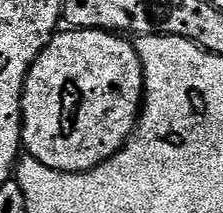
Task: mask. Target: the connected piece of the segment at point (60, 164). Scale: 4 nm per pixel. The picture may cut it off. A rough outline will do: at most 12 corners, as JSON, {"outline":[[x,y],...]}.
{"outline":[[110,31],[52,36],[22,147],[90,171],[136,130],[144,70]]}

